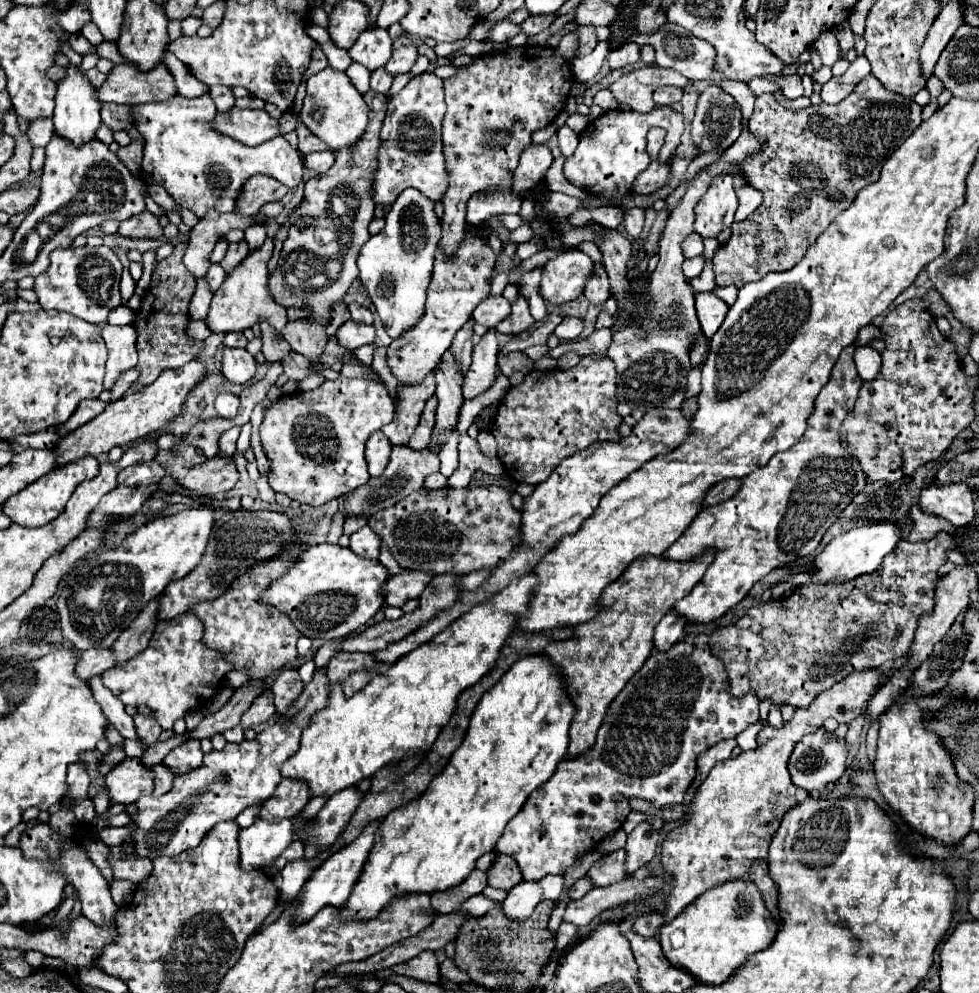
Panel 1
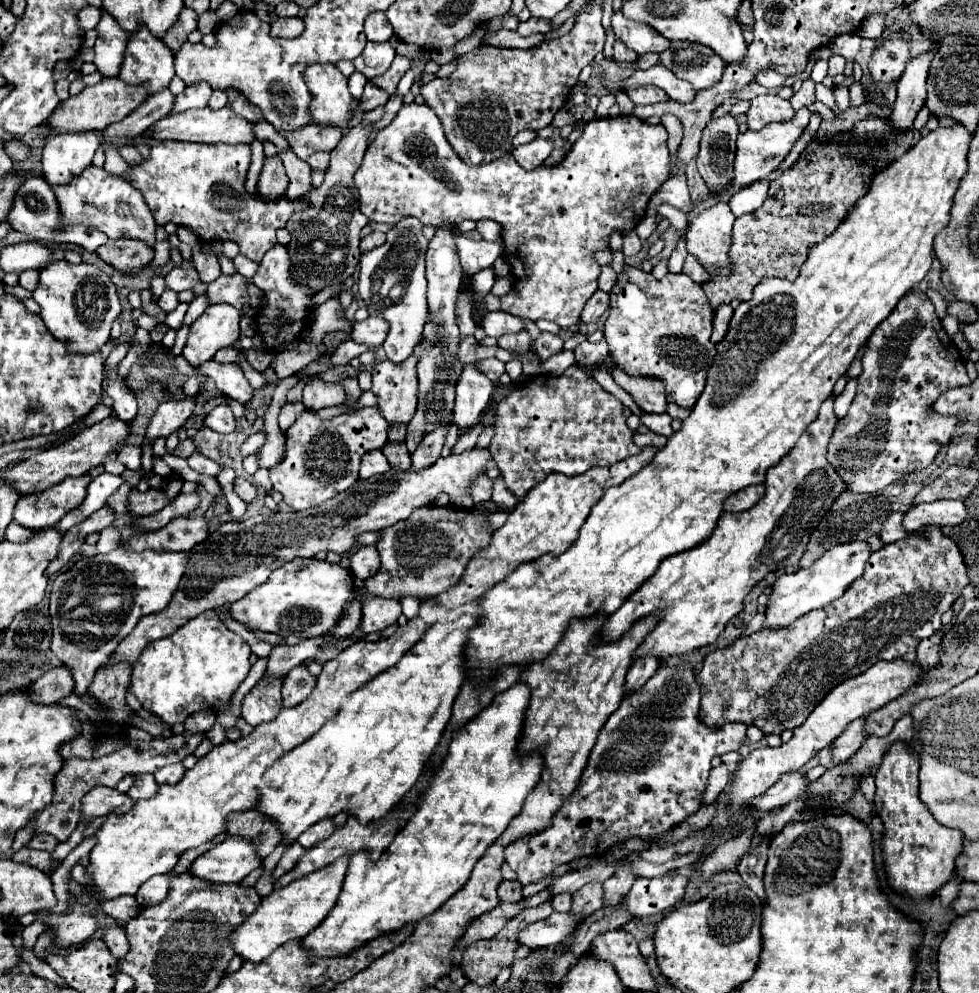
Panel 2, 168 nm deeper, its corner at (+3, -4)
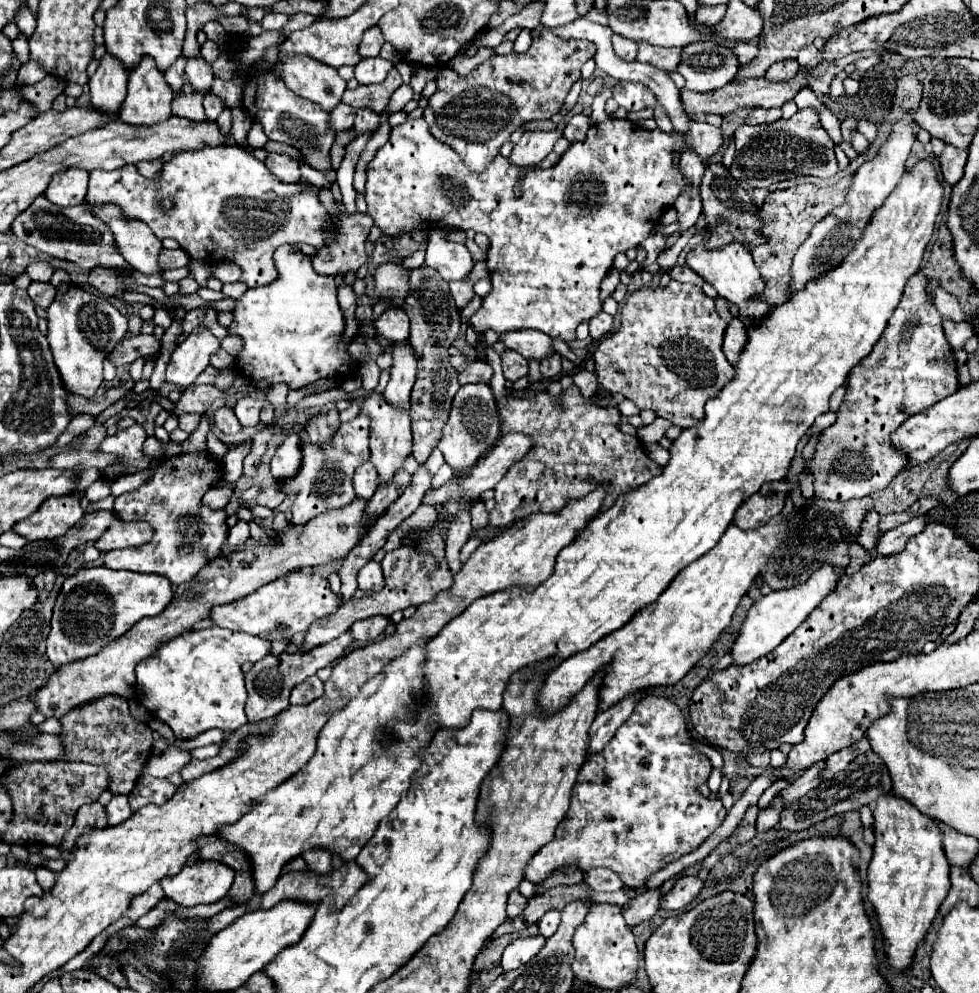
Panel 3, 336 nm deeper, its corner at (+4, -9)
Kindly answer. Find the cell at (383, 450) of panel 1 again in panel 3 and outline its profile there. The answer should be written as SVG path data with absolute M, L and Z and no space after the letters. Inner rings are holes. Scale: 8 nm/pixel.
M368 461L364 465L360 465L354 473L354 491L356 491L356 497L360 499L370 499L376 491L376 479L378 479L378 473L374 471L374 465Z

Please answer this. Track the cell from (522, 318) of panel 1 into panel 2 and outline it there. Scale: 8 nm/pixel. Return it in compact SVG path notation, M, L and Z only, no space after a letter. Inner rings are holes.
M521 330L519 334L505 334L503 338L497 338L497 344L511 352L527 352L531 346L531 336L527 330Z

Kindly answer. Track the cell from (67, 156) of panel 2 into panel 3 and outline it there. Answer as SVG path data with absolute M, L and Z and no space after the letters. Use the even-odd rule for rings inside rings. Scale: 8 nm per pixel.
M66 169L54 175L50 187L46 189L46 199L58 207L82 205L88 189L88 173L82 169Z

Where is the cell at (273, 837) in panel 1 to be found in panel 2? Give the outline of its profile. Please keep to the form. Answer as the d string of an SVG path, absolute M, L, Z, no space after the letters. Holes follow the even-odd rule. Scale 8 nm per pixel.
M231 836L199 856L193 862L193 874L209 882L235 884L259 868L261 862L263 860L255 854L255 842Z

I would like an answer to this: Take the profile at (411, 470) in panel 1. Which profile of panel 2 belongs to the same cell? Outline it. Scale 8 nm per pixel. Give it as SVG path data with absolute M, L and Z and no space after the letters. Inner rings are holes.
M473 448L463 454L451 454L445 458L441 456L427 470L391 468L383 476L357 480L351 490L345 490L333 500L303 512L295 512L289 506L281 504L277 512L247 516L239 522L223 522L215 532L207 536L207 542L199 544L191 552L179 588L165 610L143 616L133 632L119 644L111 660L125 658L127 662L135 664L147 644L171 636L173 630L205 610L215 610L219 606L237 602L247 592L261 586L281 564L287 564L299 556L313 558L319 552L343 554L351 548L357 534L377 532L393 526L395 522L407 518L415 508L431 504L439 492L447 492L451 496L451 504L471 508L473 500L467 488L481 472L485 472L485 464L489 458L489 448Z

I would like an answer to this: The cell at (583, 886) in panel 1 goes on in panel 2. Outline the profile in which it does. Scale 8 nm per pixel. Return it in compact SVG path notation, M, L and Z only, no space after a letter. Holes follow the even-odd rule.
M557 894L557 896L553 896L553 900L551 900L551 904L553 904L553 908L555 908L557 912L569 912L569 910L571 910L571 902L573 902L571 894Z

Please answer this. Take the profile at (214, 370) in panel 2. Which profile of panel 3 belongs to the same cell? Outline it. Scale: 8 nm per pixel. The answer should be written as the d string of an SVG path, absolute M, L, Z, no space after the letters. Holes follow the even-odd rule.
M242 399L234 407L234 413L244 427L254 427L254 425L258 425L258 415L260 415L262 407L264 407L264 403L258 399Z

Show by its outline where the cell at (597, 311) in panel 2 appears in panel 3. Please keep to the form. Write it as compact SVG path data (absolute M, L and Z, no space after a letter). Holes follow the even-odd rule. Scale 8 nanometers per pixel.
M600 311L598 315L594 315L590 319L590 337L592 337L592 341L600 341L610 331L612 331L612 317L606 315L604 311Z

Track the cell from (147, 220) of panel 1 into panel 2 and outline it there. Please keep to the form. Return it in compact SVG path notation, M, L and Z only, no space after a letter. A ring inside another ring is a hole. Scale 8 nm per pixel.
M117 238L109 240L107 246L101 246L97 254L113 268L135 274L153 260L155 250L145 242L137 242L137 238Z

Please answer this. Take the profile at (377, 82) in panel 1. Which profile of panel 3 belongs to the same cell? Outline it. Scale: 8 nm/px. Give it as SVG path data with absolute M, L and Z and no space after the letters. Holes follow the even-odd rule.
M358 109L354 131L358 135L362 135L362 133L374 133L376 129L378 129L378 115L370 109Z

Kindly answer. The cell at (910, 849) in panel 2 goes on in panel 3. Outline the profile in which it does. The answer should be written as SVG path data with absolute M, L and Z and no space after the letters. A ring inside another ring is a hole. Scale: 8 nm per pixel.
M894 793L882 795L874 805L874 835L874 857L868 867L868 901L874 905L882 929L888 965L902 973L912 963L940 903L948 895L950 865L942 851L942 833L934 827L934 821Z

